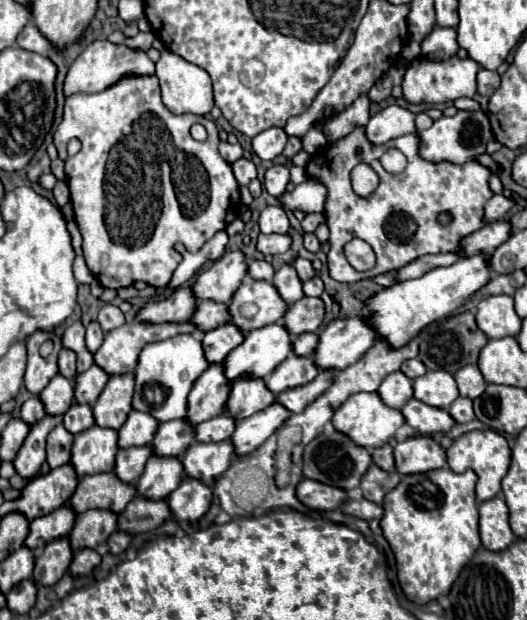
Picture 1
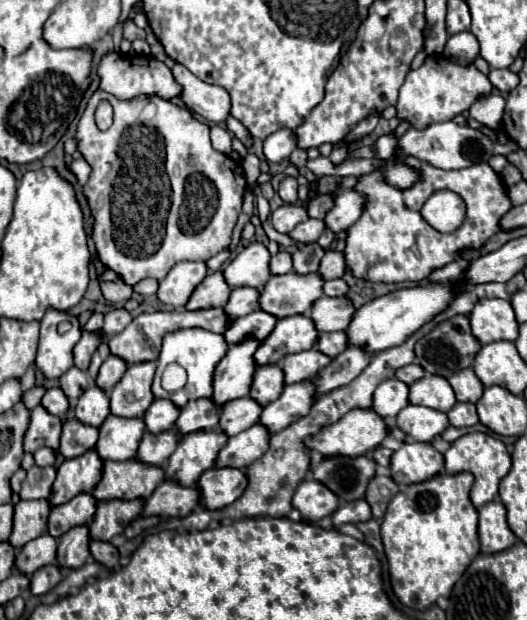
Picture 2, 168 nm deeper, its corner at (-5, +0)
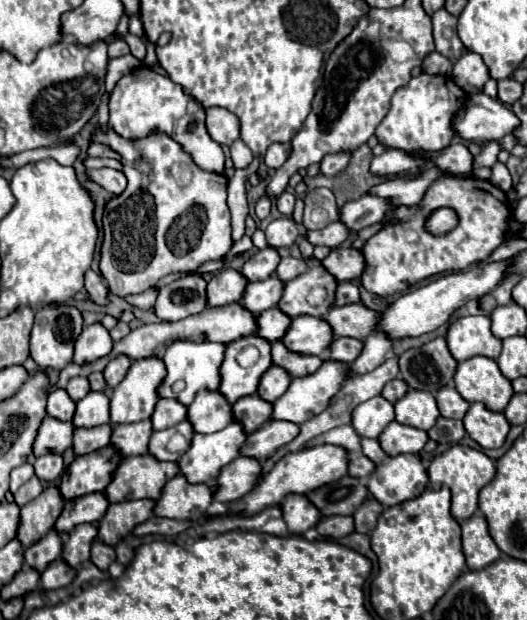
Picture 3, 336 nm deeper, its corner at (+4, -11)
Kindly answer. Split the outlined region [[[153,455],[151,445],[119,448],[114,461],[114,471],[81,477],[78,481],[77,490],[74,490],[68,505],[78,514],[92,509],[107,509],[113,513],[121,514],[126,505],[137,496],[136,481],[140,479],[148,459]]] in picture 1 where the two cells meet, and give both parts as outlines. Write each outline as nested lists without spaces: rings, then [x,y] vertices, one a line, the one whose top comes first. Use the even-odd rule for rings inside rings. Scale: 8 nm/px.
[[[151,445],[120,449],[114,461],[114,472],[125,483],[136,484],[148,459],[154,455]]]
[[[114,471],[81,477],[68,505],[74,512],[107,509],[121,514],[137,496],[136,484],[121,481]]]

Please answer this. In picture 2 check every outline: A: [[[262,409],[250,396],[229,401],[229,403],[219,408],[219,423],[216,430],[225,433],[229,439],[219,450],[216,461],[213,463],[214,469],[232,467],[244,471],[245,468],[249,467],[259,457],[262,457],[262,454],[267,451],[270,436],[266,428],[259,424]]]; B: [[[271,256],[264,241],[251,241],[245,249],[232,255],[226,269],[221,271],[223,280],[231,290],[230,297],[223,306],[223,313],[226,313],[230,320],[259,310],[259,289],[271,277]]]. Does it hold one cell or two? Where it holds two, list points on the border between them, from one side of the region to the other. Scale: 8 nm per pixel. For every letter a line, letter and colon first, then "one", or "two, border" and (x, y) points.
A: two, border (258, 424), (253, 424), (229, 438)
B: two, border (230, 289), (253, 287), (258, 290)

